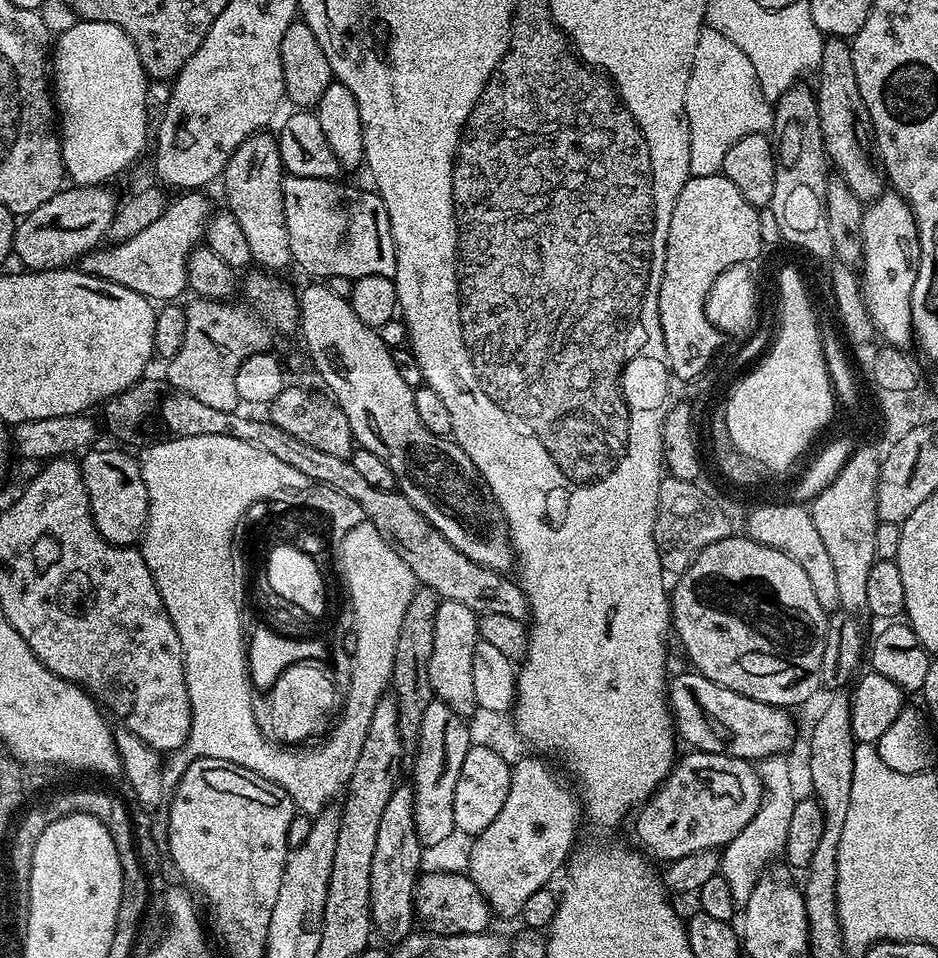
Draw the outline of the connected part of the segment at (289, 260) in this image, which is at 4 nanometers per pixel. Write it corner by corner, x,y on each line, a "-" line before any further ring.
261,130
241,142
224,168
222,185
224,184
224,196
228,199
227,211
238,218
238,226
242,226
242,234
246,234
246,243
250,246
253,261
261,269
280,274
287,264
289,266
293,263
293,258
282,194
286,173
277,137
270,133
271,131

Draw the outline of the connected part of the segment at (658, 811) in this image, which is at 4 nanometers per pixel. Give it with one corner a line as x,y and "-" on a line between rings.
692,750
687,754
689,756
679,757
671,774
660,783
652,798
644,801
635,813
636,840
641,844
637,845
657,861
671,862
678,858
686,858
686,854
694,854
698,850
723,849
725,844
742,834
742,830
746,830
746,822
750,822
750,818
758,814
760,800
764,796
760,776
749,761
739,760
721,752

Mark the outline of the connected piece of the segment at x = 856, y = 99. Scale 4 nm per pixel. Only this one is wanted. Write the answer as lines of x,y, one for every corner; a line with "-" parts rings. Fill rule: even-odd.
844,38
825,39
822,50
822,62
818,69
820,81
814,84
816,105
818,106
818,118
822,126
822,138
824,139
824,151
830,161
831,167
850,186
850,190
861,202
871,202
880,196
886,186
886,180
879,171
872,169
868,161
868,152
864,149
864,139
869,139
870,132
866,125
869,123
866,102
862,102
862,90
858,90
858,78
854,78
854,62
852,61
852,46

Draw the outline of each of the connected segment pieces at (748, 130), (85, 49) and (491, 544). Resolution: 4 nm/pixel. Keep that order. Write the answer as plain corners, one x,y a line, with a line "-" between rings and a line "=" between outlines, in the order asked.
704,27
698,34
698,50
694,50
694,66
690,70
690,82
686,82
686,118
690,126
690,170
689,177
715,176
720,172
722,158
726,158
726,150
738,142
738,138
746,138
746,134
768,134
772,131
773,105
762,94
762,86
758,86
758,74
754,74
754,66
730,38
718,34
718,30
=
77,19
74,26
70,26
70,30
59,33
54,40
54,51
50,56
50,68
54,73
54,108
58,113
58,131
60,134
60,153
64,159
65,173
70,177
73,185
105,185
108,180
114,176
120,175
150,144
150,128
148,132
148,108
150,109
150,101
148,99
148,85
150,77
144,71
138,50
134,46
134,42
130,42
130,38
126,34
126,30
122,30
117,24
111,24
105,20
85,20
=
308,283
312,284
306,285
304,289
299,289
298,292
298,332
299,335
304,335
304,344
308,347
308,356
312,359
313,366
320,371
320,376
324,379
325,386
329,388
327,391
330,393
331,399
335,400
337,406
346,414
346,418
350,422
353,441
361,448
374,450
374,454
378,454
378,458
382,458
382,462
386,462
386,466
390,466
390,470
396,479
396,488
403,492
408,497
408,501
441,532
446,538
446,542
450,542
450,546
462,550
462,554
466,554
466,558
470,558
482,566
492,568
495,572
507,573
509,571
508,567
513,567
514,564
512,539
508,537
508,526
505,524
503,516
500,515
499,506
492,499
491,495
486,494
486,485
481,480
480,472
474,466
474,462
470,462
470,458
460,449
460,445
456,443
455,439
439,436
438,434
430,434
430,430
426,430
426,426
422,426
422,422
418,419
418,409
414,407
414,389
406,386
406,381
398,375
398,366
394,366
392,349
382,342
377,329
366,326
366,322
362,322
362,318
358,318
358,314
354,314
351,299
338,298
338,294
334,294
334,291
328,288
327,283

